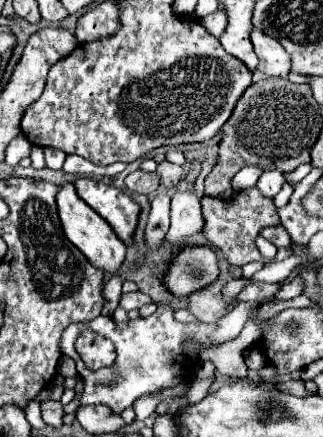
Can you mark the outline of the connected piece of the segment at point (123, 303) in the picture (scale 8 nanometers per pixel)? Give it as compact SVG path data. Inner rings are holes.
M128 292L128 294L122 294L120 296L120 302L118 302L118 306L120 308L124 308L126 312L130 312L130 310L136 310L136 308L140 308L142 304L148 304L152 298L148 296L148 294L144 294L144 292Z

